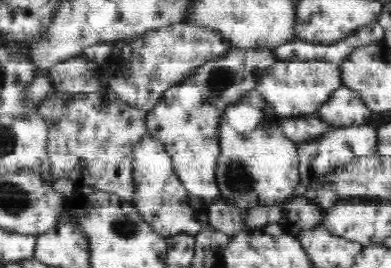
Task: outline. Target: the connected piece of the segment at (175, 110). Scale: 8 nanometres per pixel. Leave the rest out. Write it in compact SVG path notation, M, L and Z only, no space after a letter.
M230 49L224 56L214 59L198 67L185 81L169 87L160 103L147 113L147 133L157 138L172 157L175 175L181 180L184 188L207 204L221 198L215 173L217 173L217 157L221 153L219 146L219 121L225 109L239 102L257 85L266 69L277 60L274 49Z

